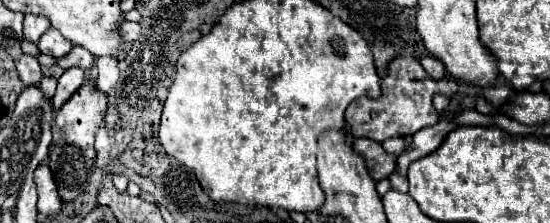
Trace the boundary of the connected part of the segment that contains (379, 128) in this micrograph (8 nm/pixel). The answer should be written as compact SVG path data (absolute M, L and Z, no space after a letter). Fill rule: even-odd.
M397 56L387 66L387 76L381 80L381 96L379 98L357 98L347 106L347 126L355 138L369 138L375 142L383 142L387 138L399 138L399 136L411 136L417 130L425 126L433 126L439 120L439 114L435 112L431 98L437 92L443 92L445 96L457 92L457 80L453 82L449 78L435 80L427 76L423 66L413 56Z

